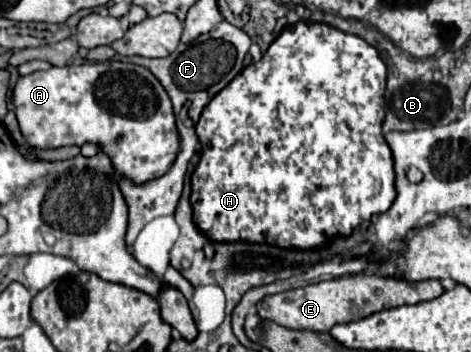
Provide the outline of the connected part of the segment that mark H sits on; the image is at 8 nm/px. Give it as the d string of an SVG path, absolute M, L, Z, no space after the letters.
M297 22L283 30L269 50L263 54L259 62L251 62L223 92L219 92L211 104L203 110L203 116L197 122L197 136L201 140L201 162L197 164L191 178L191 206L193 220L205 232L205 236L213 242L267 242L281 248L317 248L327 242L327 234L331 230L331 238L335 234L351 234L363 220L369 220L373 214L385 212L395 200L395 172L393 172L393 156L381 134L381 124L385 120L385 82L387 70L379 52L367 44L363 38L355 34L341 32L323 22Z

